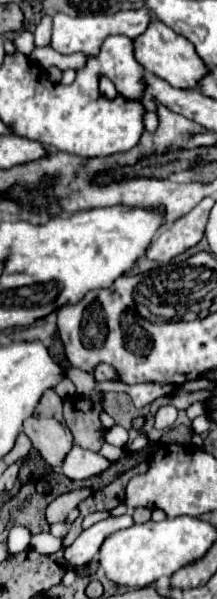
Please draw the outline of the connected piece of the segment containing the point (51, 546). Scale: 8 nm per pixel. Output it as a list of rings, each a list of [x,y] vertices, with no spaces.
[[[45,532],[32,535],[30,547],[43,555],[50,555],[59,551],[61,548],[64,549],[61,539]]]

